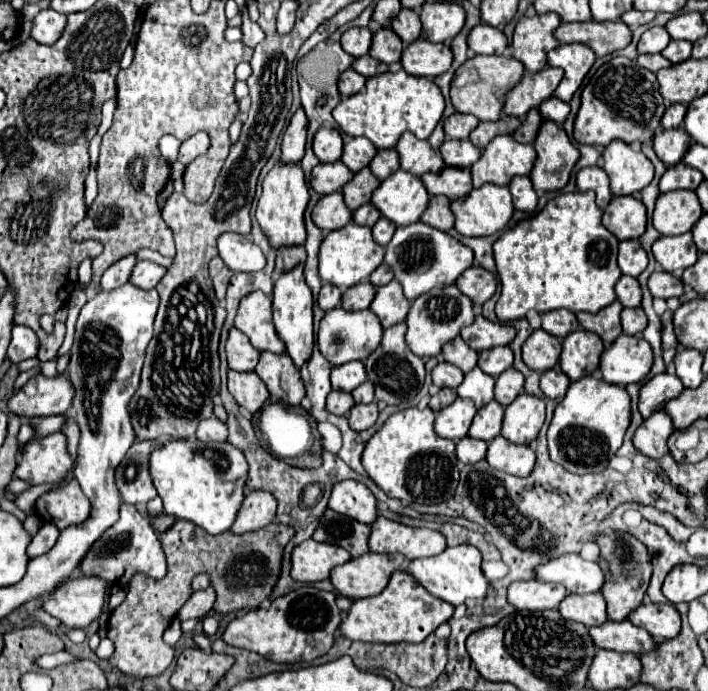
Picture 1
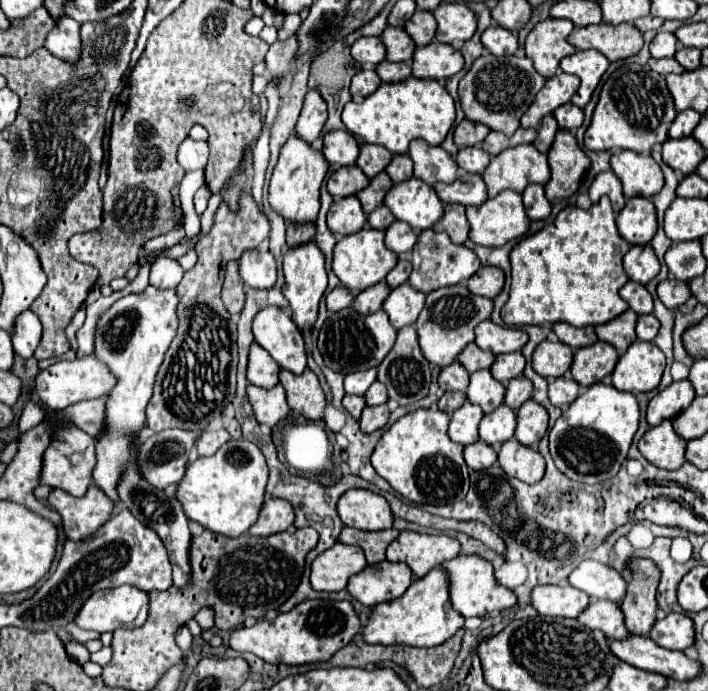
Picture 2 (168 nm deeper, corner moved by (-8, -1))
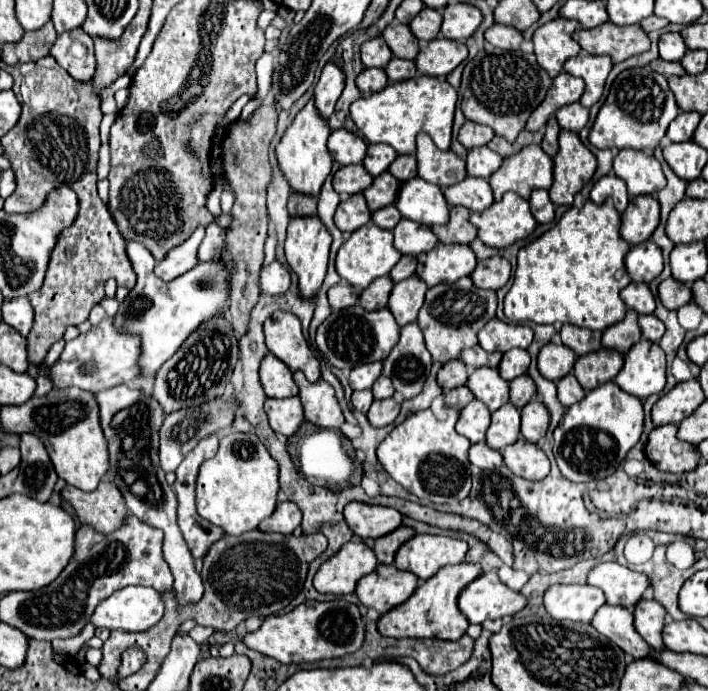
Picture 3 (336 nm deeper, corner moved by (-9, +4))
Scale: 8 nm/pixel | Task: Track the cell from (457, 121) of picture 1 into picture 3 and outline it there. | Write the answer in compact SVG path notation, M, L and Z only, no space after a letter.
M465 121L459 131L459 143L467 149L473 149L473 147L487 145L487 141L493 139L493 135L495 135L493 129L487 125L477 125L473 121Z

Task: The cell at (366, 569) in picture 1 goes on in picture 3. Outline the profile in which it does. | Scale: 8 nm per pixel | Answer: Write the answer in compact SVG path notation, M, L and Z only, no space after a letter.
M395 565L375 567L373 573L357 581L357 597L365 607L373 607L377 613L387 613L399 603L407 601L417 589L417 575L411 571L401 571Z

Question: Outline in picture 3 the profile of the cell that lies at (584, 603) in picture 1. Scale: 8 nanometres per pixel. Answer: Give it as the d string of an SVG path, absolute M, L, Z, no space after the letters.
M603 605L597 609L591 625L611 639L615 645L619 645L625 653L631 653L635 659L647 657L651 647L637 635L633 627L633 613L625 607L613 607L613 605Z

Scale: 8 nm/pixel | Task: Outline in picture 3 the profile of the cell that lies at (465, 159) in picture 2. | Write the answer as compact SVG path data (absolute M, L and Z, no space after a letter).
M475 147L467 153L467 175L489 179L497 167L501 167L503 157L493 153L489 147Z

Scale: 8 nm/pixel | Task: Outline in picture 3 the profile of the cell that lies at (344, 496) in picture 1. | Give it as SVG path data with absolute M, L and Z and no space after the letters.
M351 501L347 503L343 515L351 531L363 539L377 539L381 535L387 535L389 531L395 531L401 525L401 513L385 505Z

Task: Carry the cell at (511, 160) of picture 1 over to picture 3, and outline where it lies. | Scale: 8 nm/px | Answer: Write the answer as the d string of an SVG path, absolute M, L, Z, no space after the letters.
M527 145L517 155L507 157L489 177L495 201L507 191L529 199L533 189L549 189L553 183L553 161L539 145Z

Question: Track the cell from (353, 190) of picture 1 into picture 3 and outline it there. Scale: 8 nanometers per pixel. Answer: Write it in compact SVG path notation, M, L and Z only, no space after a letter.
M389 171L381 173L379 177L375 177L373 185L363 191L369 211L377 211L377 209L381 209L385 205L391 205L395 201L395 197L397 197L399 185L401 183Z

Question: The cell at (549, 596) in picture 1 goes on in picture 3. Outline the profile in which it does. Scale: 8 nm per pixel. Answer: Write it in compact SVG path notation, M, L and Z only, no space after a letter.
M551 585L543 601L553 619L589 623L595 611L605 603L605 595L591 585Z

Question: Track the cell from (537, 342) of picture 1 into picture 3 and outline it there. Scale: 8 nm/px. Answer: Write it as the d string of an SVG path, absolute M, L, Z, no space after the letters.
M547 343L541 351L539 351L539 359L537 359L537 367L541 371L541 375L549 381L557 381L561 377L565 377L575 363L577 355L573 353L573 349L565 347L565 345L553 345Z

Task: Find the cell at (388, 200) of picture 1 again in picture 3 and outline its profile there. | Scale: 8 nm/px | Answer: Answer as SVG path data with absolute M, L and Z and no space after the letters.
M413 177L403 183L395 207L405 219L423 223L423 225L445 225L449 221L449 205L441 189L433 183L427 183L421 177Z

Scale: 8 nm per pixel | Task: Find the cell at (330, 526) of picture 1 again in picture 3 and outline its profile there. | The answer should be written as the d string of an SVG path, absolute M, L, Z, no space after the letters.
M397 527L395 531L391 531L389 535L383 535L379 539L361 539L357 537L359 541L363 541L369 549L373 549L373 553L377 555L379 563L393 563L393 557L395 557L395 551L401 543L405 543L409 537L413 537L413 529L411 527Z

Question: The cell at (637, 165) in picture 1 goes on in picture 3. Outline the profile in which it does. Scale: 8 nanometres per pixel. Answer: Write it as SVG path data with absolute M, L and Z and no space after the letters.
M621 149L613 161L613 171L629 189L629 195L655 195L665 187L661 163L643 151Z

